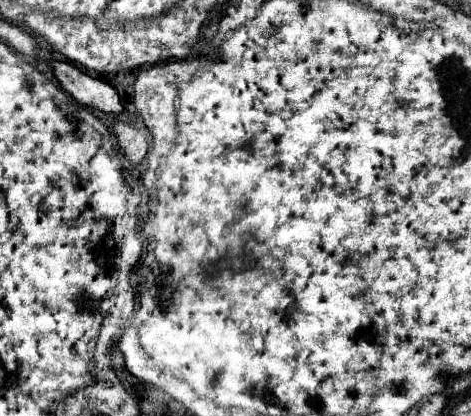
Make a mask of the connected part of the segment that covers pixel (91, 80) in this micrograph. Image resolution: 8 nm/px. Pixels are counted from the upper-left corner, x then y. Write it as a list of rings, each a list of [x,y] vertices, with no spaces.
[[[53,61],[53,73],[57,81],[63,85],[63,89],[71,93],[79,103],[95,107],[105,113],[123,111],[117,91],[111,85],[103,83],[101,79],[87,75],[79,71],[75,65],[65,63],[65,61]]]

